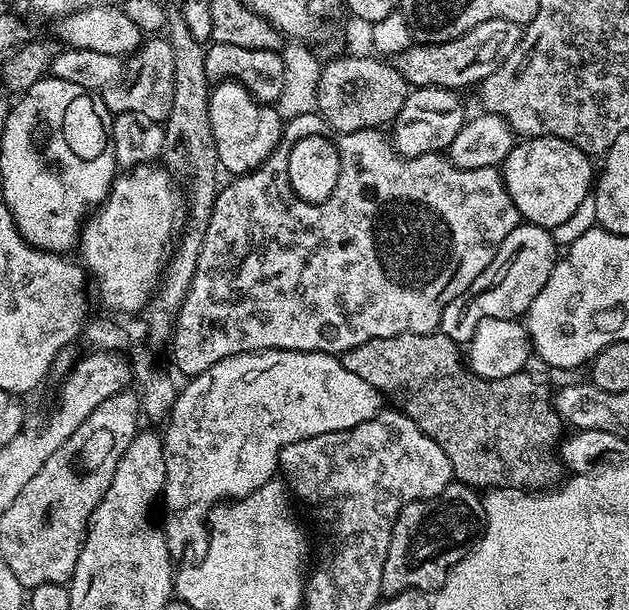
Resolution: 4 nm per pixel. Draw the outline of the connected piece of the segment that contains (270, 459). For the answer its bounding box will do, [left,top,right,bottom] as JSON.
[163,348,383,558]

